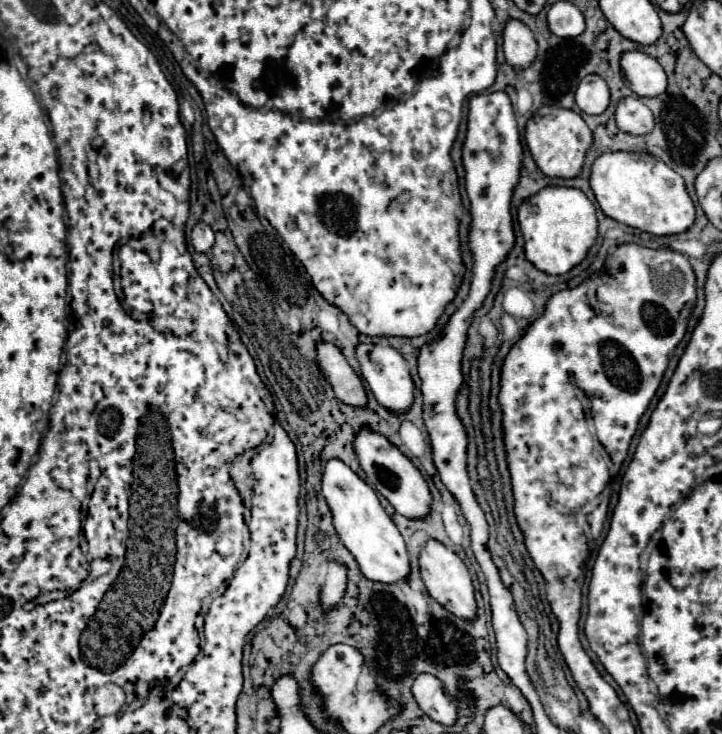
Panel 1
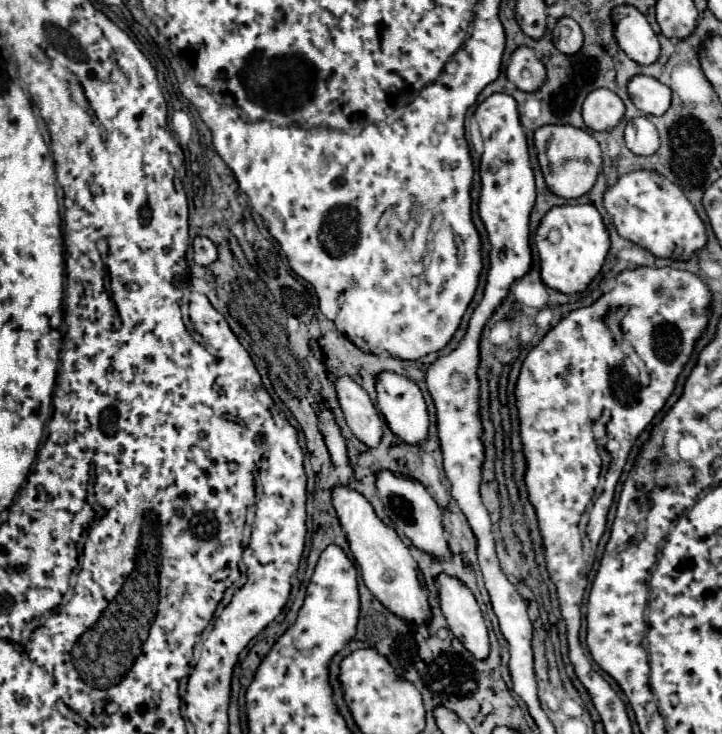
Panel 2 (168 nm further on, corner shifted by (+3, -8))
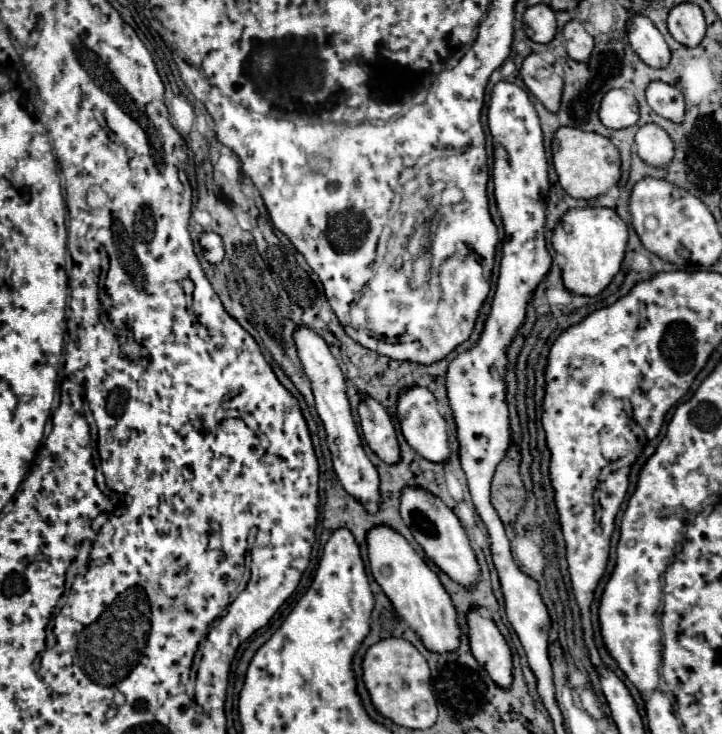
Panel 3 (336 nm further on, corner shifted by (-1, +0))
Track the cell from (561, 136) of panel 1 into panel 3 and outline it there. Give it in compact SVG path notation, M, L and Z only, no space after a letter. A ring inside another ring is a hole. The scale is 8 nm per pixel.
M572 126L558 128L552 138L552 160L560 186L572 198L596 198L604 194L612 184L616 184L620 178L620 154L616 146L606 136L596 132L584 132Z

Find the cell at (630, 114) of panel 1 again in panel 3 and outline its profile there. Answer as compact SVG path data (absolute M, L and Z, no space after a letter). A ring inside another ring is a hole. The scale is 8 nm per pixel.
M648 122L636 132L636 152L644 162L652 166L662 166L672 160L674 144L664 128Z

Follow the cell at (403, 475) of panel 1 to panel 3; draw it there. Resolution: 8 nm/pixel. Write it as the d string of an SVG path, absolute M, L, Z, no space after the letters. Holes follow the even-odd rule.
M404 486L400 494L400 516L404 524L412 530L416 542L424 548L426 556L442 570L446 572L454 582L470 588L476 584L480 566L476 562L474 550L470 548L468 536L456 518L456 514L432 492L418 488L418 486Z

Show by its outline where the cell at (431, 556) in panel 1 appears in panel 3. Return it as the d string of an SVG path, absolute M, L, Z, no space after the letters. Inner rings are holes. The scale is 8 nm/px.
M470 608L466 614L470 650L474 658L486 668L490 678L508 688L512 680L512 654L510 648L490 618L484 618L478 608Z

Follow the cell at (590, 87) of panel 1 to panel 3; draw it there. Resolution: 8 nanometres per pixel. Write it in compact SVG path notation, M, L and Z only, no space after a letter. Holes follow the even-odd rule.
M610 90L604 94L598 110L600 122L608 128L628 128L638 122L638 102L626 90Z

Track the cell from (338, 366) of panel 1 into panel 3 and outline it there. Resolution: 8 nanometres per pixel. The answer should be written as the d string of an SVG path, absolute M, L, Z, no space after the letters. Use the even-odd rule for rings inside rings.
M368 394L360 396L362 400L358 406L358 416L364 440L378 456L382 456L382 460L386 460L386 464L394 464L394 460L398 460L398 440L392 420L378 400Z

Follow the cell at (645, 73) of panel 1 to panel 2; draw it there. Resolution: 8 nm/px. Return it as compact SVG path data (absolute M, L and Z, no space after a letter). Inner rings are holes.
M634 76L628 84L628 92L634 106L648 116L662 116L670 108L672 92L656 78Z

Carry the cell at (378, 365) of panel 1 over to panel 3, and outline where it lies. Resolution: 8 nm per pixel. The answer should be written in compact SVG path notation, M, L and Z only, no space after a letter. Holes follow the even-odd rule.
M412 386L406 388L398 394L398 420L402 426L402 434L406 442L426 460L430 462L442 462L448 458L448 430L446 430L446 420L438 412L438 402L434 394L428 388L422 386Z

